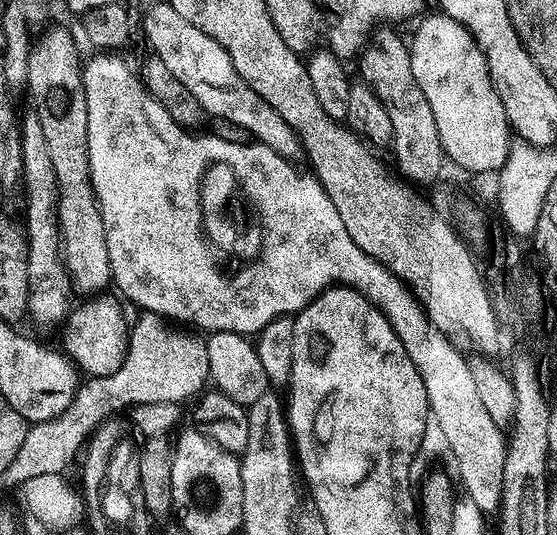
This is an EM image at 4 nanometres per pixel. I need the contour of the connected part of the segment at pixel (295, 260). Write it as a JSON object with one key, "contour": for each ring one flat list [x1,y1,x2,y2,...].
{"contour":[[96,52,93,53,92,59,85,61,82,66,82,77,84,79,84,95,86,96,86,112,88,113,88,151,90,152,90,176,92,177,92,187,96,193,96,199,100,202,100,211,102,212,102,224,106,228,106,248,110,252,110,268,112,269,112,282,117,286,134,305,138,306,141,311,160,314,161,317,171,320,176,324,186,324,195,328,200,332,215,332,225,330,226,332,234,332,235,334,243,334,245,336,259,335,260,331,266,328,266,324,270,324,275,318,285,316,295,316,300,311,305,310,313,300,324,290,329,289,333,284,343,284,351,286,354,290,359,290,364,297,378,307,380,311,388,317,388,322,394,328,394,332,398,336,398,340,406,348,406,352,410,356,410,360,418,368,418,372,422,376,422,384,426,384,426,396,428,397,428,409,438,416,438,422,442,426,442,431,449,440,449,449,451,457,456,460,456,470,460,473,460,482,464,485,463,493,474,504,478,504,478,508,485,516,492,516,501,509,501,498,503,496,502,474,506,467,505,461,505,431,498,425,494,424,494,420,490,420,490,416,486,412,482,399,478,397,478,388,474,384,474,376,469,359,464,359,458,351,452,347,452,342,445,331,440,330,435,324,429,320,428,312,421,306,420,301,416,299,415,294,409,290,408,286,398,276,394,276,380,262,375,262,369,254,362,252,362,248,358,248,358,244,354,244,354,240,350,240,350,232,346,232,346,224,342,224,342,216,338,216,338,208,334,208,334,204,330,200,330,196,326,196,326,192,322,188,322,184,311,173,303,174,300,170,295,170,287,161,285,155,276,153,269,146,265,146,259,150,262,155,262,184,274,184,280,189,280,215,276,217,275,224,272,225,272,235,263,236,260,246,260,252,256,260,260,263,258,266,254,260,249,261,244,266,248,274,243,274,240,269,233,273,233,278,227,278,225,271,217,266,209,255,206,247,208,240,204,235,204,181,208,176,208,158,229,158,231,154,254,154,253,150,234,150,234,143,228,143,216,137,211,132,196,135,191,129,178,125,170,116,170,112,166,112,166,108,162,108,162,104,158,104,158,100,154,100,154,96,148,94,143,81,135,69,131,70,126,63,112,52]]}

